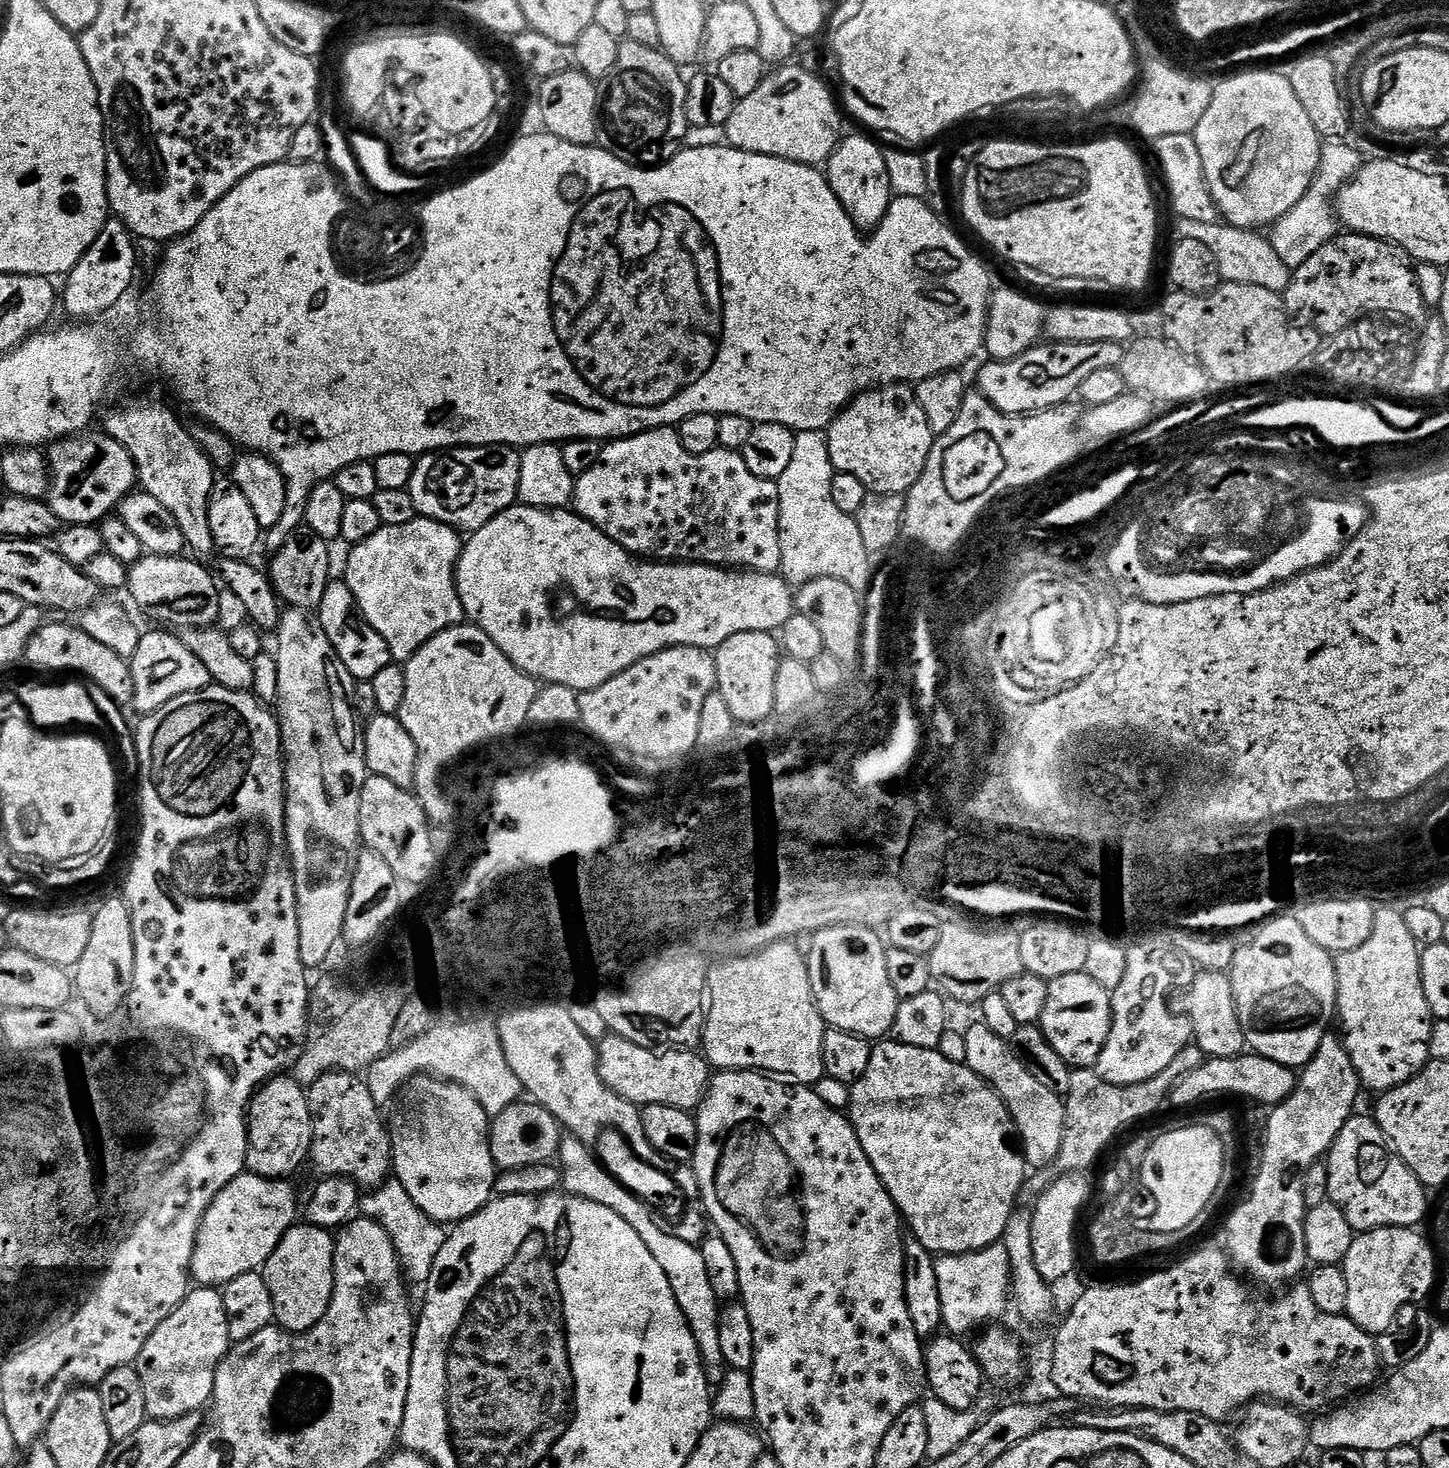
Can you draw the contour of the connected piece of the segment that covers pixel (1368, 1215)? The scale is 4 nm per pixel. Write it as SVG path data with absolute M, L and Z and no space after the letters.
M1353 1114L1349 1118L1332 1143L1326 1163L1328 1200L1346 1214L1353 1233L1375 1228L1416 1228L1423 1222L1428 1212L1429 1193L1399 1154L1392 1151L1383 1130L1371 1115Z

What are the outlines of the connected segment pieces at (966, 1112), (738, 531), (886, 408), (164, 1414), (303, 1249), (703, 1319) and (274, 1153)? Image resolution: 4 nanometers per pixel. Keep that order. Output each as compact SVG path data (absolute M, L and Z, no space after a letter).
M885 1039L873 1047L866 1074L851 1085L846 1115L858 1134L858 1142L862 1142L862 1150L866 1150L870 1166L874 1166L907 1227L912 1227L911 1235L928 1252L953 1256L1003 1241L1006 1222L1018 1206L1016 1195L1024 1184L1026 1161L1015 1147L1008 1145L1008 1135L1014 1132L1008 1107L967 1064L950 1062L935 1048L922 1050Z
M675 427L652 428L649 432L640 432L636 436L625 436L605 443L600 449L598 462L586 470L576 480L574 511L586 522L590 522L602 534L609 536L618 546L622 546L637 558L651 558L656 562L687 562L689 564L714 564L733 570L749 572L780 572L782 562L782 542L778 530L778 486L776 481L758 478L758 474L750 474L746 462L739 452L731 452L728 448L718 447L710 450L710 454L690 454L690 450L682 450L682 442L678 442Z
M897 382L887 386L877 386L860 393L856 399L849 402L849 404L832 419L831 424L829 424L826 429L826 435L828 437L828 449L830 450L830 462L836 472L854 474L854 478L858 478L858 482L862 482L862 486L866 486L869 492L877 492L878 494L898 494L899 496L907 494L914 486L914 482L918 482L918 478L922 478L922 470L930 458L930 450L932 449L932 442L934 439L932 431L930 430L930 422L926 422L926 414L922 411L922 406L918 406L915 387L909 386L904 382Z
M212 1286L193 1287L188 1297L174 1310L174 1314L170 1314L170 1318L166 1318L166 1322L162 1322L162 1326L158 1326L150 1338L146 1338L146 1346L142 1346L142 1354L138 1354L136 1359L134 1367L141 1379L147 1415L154 1420L173 1420L191 1412L200 1412L203 1404L205 1407L212 1399L216 1371L229 1347L223 1291Z
M300 1222L281 1238L274 1254L264 1263L264 1281L270 1286L270 1298L274 1298L275 1323L285 1332L309 1332L326 1314L336 1277L335 1253L336 1242L329 1229Z
M571 1134L565 1135L560 1141L558 1167L562 1173L562 1184L567 1195L581 1196L590 1202L598 1202L598 1206L606 1206L606 1210L614 1210L614 1214L630 1222L630 1226L634 1226L634 1234L638 1234L638 1238L646 1242L646 1250L654 1254L658 1266L662 1266L662 1270L666 1270L666 1278L670 1278L670 1290L674 1290L674 1298L678 1298L678 1306L690 1326L690 1334L694 1334L694 1342L698 1342L698 1350L709 1385L719 1386L724 1380L726 1371L722 1346L718 1339L718 1318L722 1304L717 1300L714 1289L710 1287L706 1262L702 1262L699 1247L690 1242L682 1242L682 1238L674 1238L671 1231L664 1229L663 1232L656 1225L657 1217L650 1211L649 1206L634 1193L629 1192L607 1171L590 1151L589 1145L583 1144Z
M281 1074L264 1081L256 1089L256 1095L248 1106L248 1162L247 1171L253 1176L265 1176L271 1180L291 1177L291 1172L299 1170L309 1159L312 1151L312 1119L308 1094L302 1085L288 1074Z

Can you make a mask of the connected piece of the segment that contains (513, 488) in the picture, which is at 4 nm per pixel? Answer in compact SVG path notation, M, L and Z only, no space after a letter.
M491 444L488 448L445 448L443 452L425 452L416 460L416 469L407 490L410 498L414 498L414 506L421 517L471 534L517 503L519 473L520 452L506 444Z

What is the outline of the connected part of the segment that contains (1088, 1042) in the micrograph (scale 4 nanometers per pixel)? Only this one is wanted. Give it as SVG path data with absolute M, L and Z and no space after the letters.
M1085 971L1050 980L1039 1026L1050 1046L1054 1046L1073 1069L1092 1068L1098 1062L1112 1029L1112 997Z

